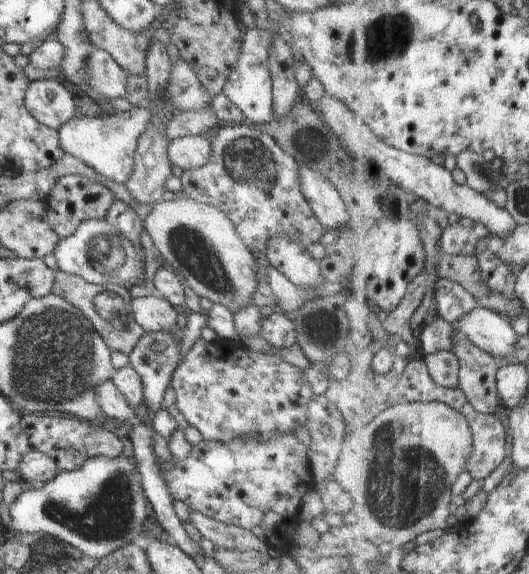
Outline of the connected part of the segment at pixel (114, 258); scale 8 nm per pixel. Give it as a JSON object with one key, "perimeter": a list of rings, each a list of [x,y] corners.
{"perimeter":[[[105,219],[83,222],[69,238],[60,240],[53,254],[59,271],[95,285],[113,284],[130,290],[135,284],[141,284],[145,272],[142,244],[133,244],[123,234],[115,232]]]}

